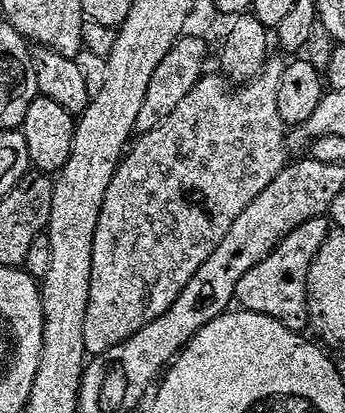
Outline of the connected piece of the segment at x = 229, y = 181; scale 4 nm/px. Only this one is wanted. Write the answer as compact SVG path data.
M270 55L261 72L238 83L234 92L229 92L231 84L224 76L202 75L159 126L140 133L128 145L107 186L99 222L95 222L91 286L87 314L83 318L86 353L96 354L115 346L115 342L123 342L135 330L166 312L179 290L187 286L191 274L203 266L207 254L231 230L231 222L239 218L247 202L285 168L287 126L279 114L279 78L286 61L277 56Z

